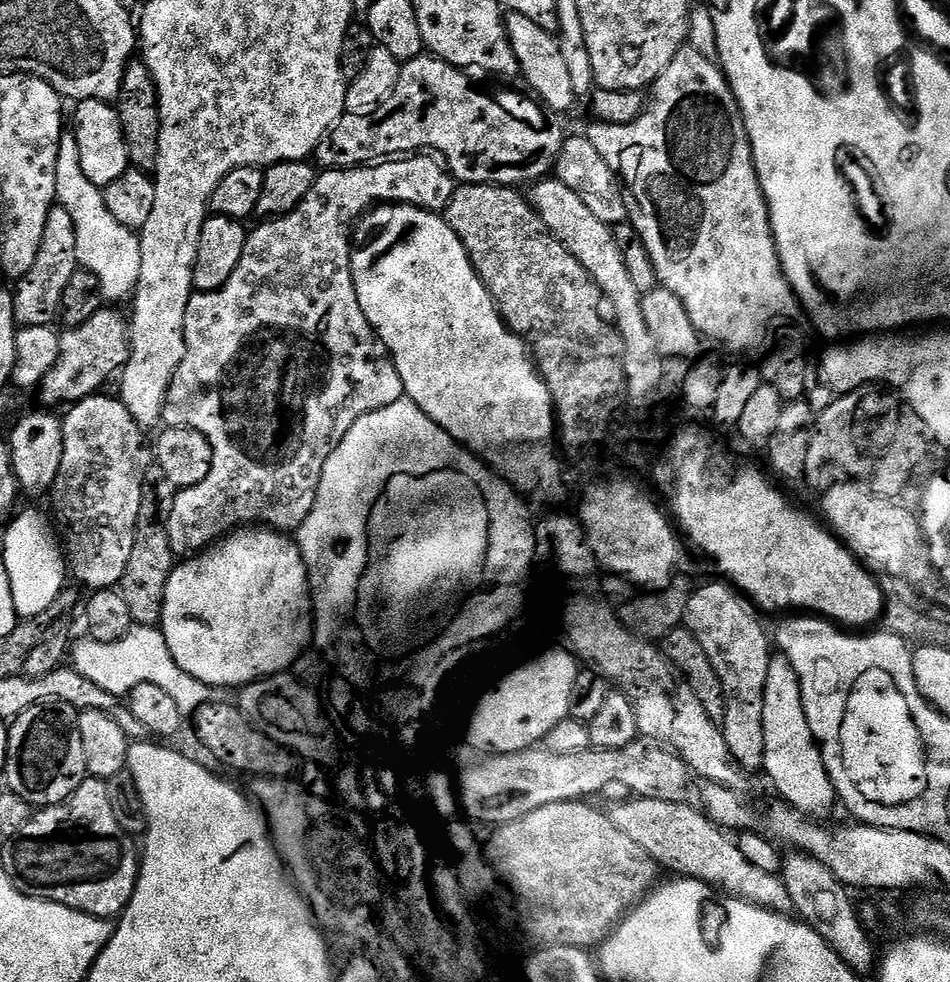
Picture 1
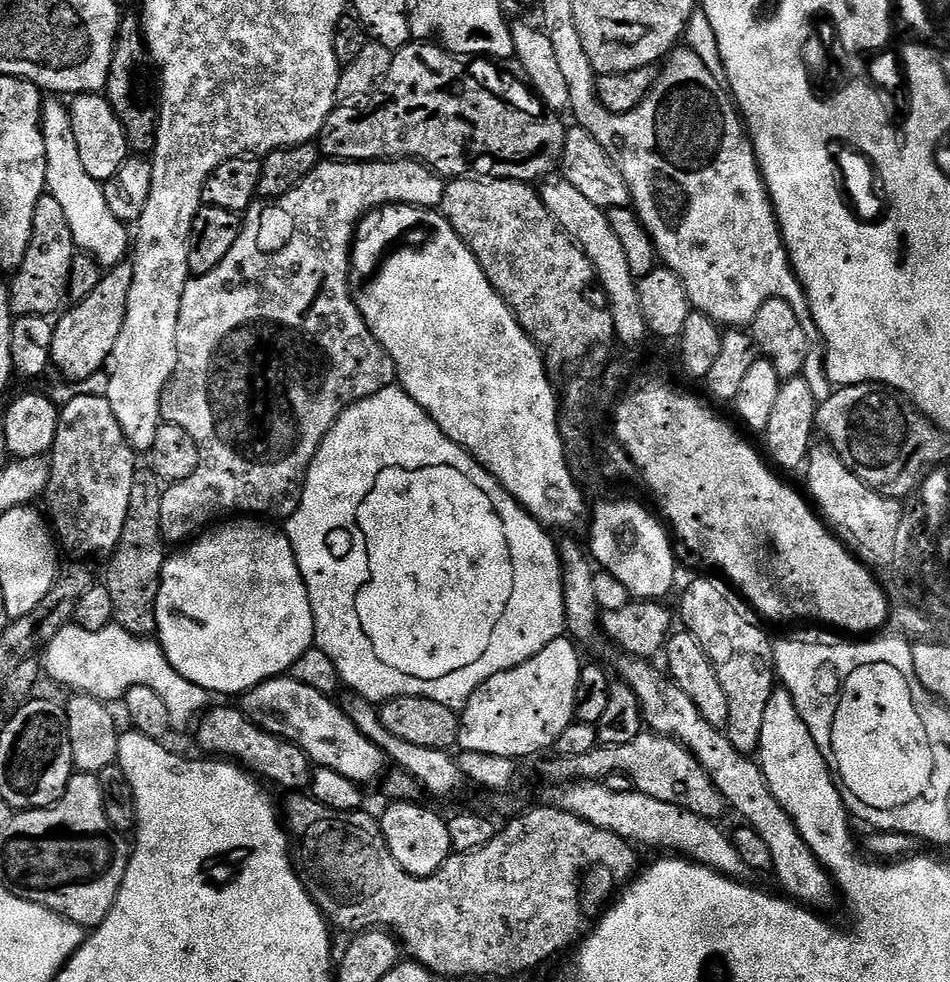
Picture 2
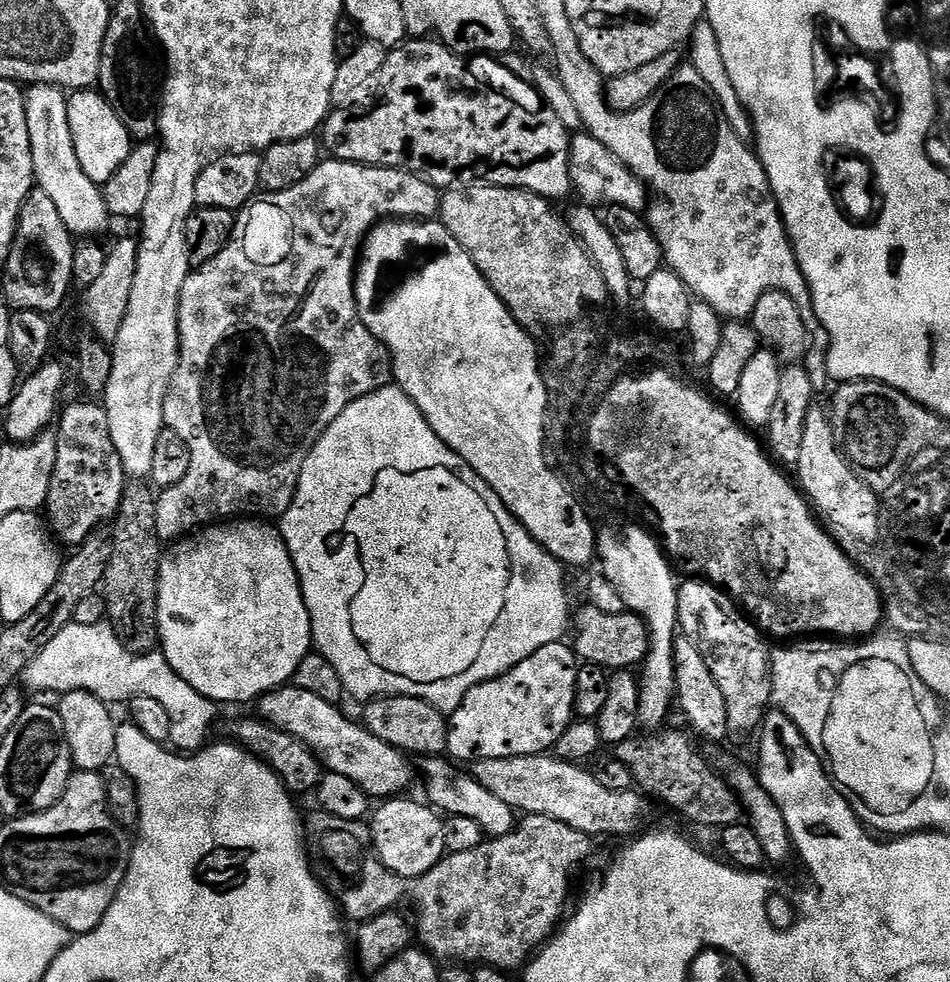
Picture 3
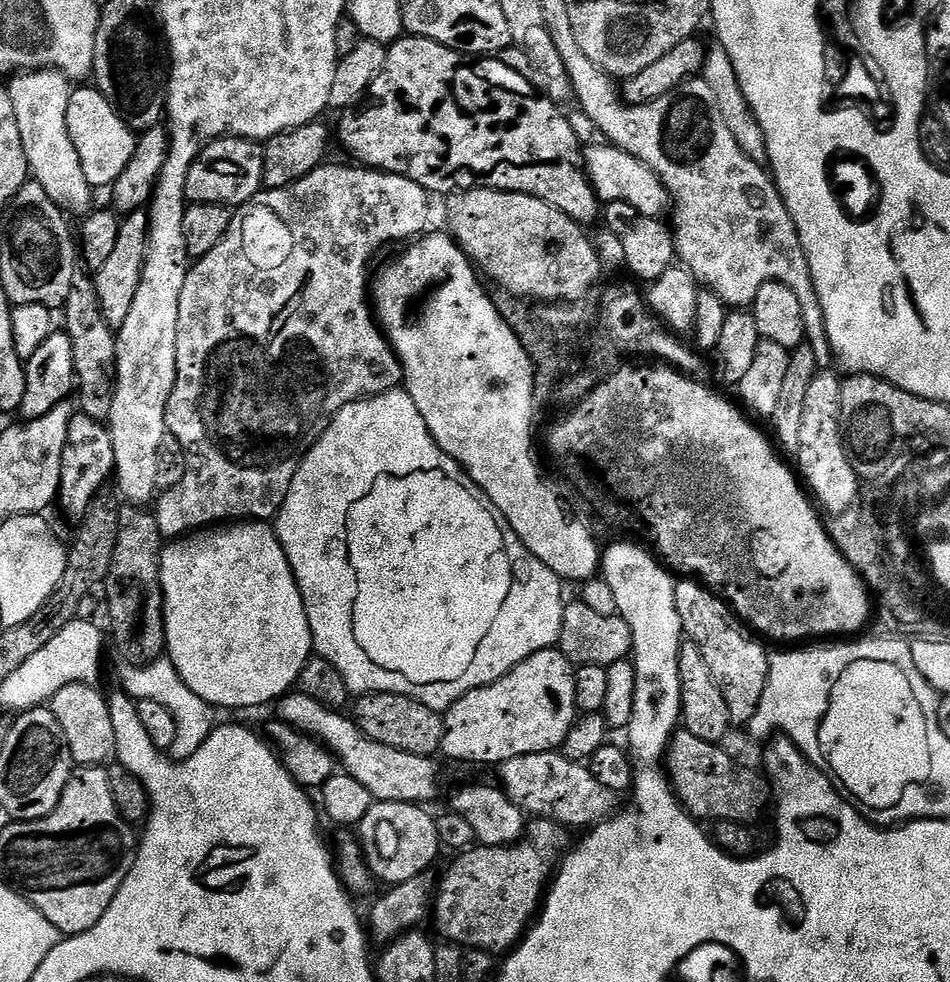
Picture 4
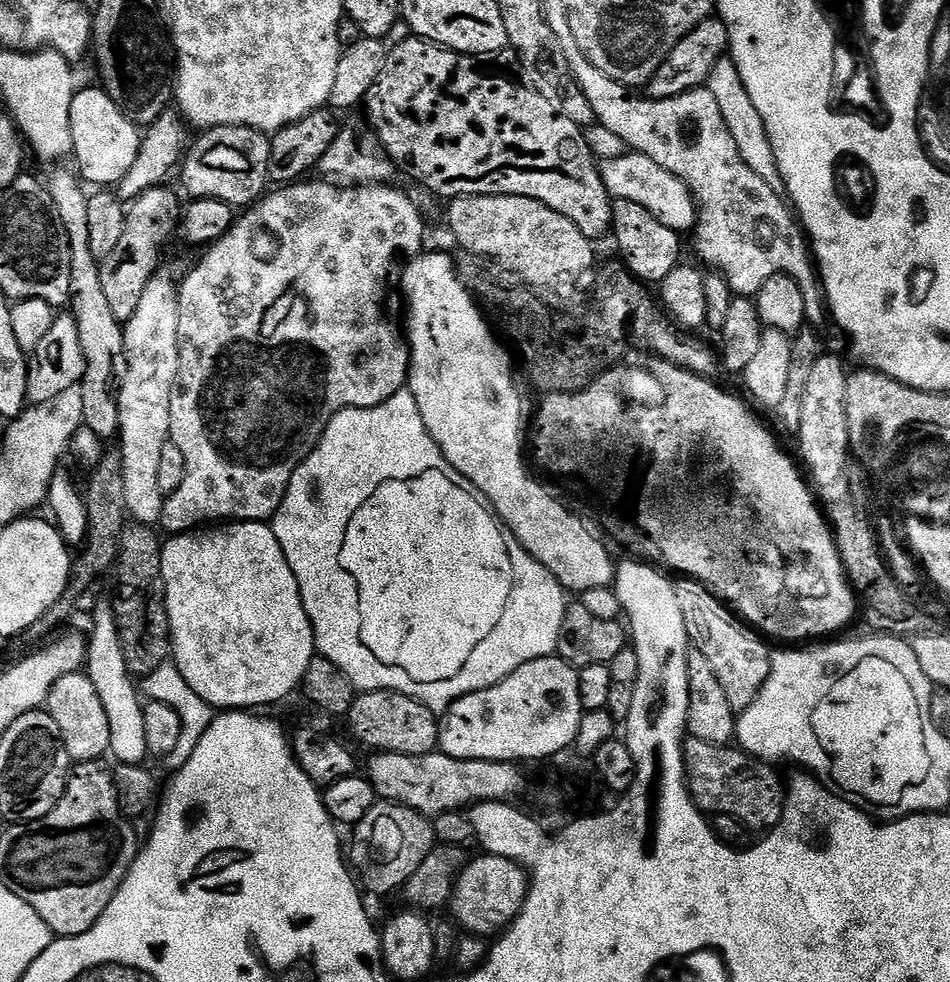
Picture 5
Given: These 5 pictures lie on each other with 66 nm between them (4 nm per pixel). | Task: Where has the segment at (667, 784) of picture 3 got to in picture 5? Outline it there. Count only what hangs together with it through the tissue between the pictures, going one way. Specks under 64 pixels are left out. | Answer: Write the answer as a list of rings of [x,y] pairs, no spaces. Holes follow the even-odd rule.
[[[691,738],[684,742],[684,779],[697,808],[709,817],[733,816],[745,829],[771,830],[784,813],[786,784],[773,765],[761,762],[736,746],[711,744]]]

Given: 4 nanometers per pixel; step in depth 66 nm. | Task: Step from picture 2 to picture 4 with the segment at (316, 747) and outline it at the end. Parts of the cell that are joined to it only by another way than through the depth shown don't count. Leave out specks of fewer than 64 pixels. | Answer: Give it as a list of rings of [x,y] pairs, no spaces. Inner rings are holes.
[[[293,691],[279,701],[279,719],[285,724],[302,730],[308,736],[314,736],[342,765],[350,778],[358,778],[366,790],[370,790],[376,802],[406,802],[407,804],[431,805],[431,800],[440,792],[440,768],[431,756],[406,754],[406,750],[394,750],[394,746],[382,746],[374,738],[366,738],[351,715],[343,716],[343,711],[327,708],[314,698]]]

